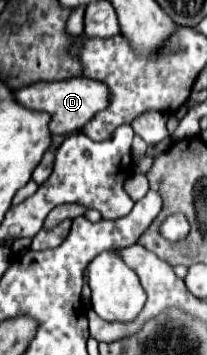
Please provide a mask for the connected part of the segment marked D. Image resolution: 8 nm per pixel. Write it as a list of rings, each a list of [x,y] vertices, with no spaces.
[[[70,77],[62,81],[50,81],[50,83],[40,81],[40,83],[22,87],[20,91],[16,91],[16,99],[30,109],[50,113],[52,135],[72,135],[72,133],[78,133],[82,125],[86,125],[96,113],[102,111],[102,107],[110,103],[110,89],[104,83],[94,81],[90,77]]]

